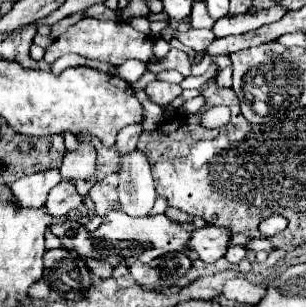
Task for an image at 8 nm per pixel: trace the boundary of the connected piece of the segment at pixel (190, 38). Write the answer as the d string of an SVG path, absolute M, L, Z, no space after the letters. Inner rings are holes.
M167 28L167 30L163 30L163 36L165 36L165 34L171 34L171 36L177 38L181 44L191 46L191 48L197 50L197 52L205 52L207 46L215 40L213 30L195 30L195 28L191 28L191 30L187 30L187 32L175 32L173 28Z

